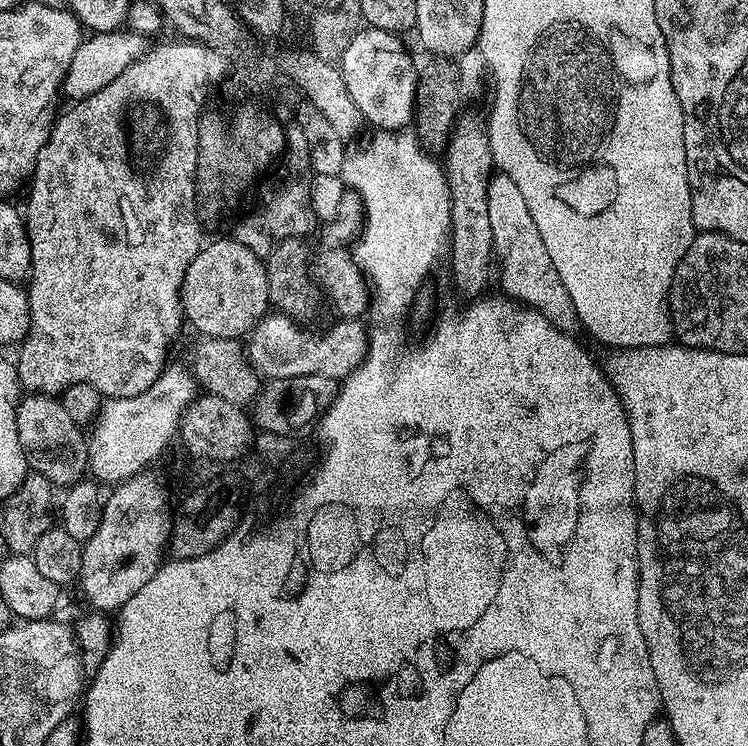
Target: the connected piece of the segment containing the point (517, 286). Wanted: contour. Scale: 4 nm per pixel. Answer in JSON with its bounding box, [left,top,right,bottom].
[487,174,578,330]

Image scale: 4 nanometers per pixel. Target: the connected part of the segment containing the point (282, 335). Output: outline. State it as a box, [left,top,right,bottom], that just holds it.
[246,310,368,382]

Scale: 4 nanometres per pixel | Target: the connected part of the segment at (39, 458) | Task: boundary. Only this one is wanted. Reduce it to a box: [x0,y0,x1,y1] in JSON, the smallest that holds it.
[16,394,90,486]

